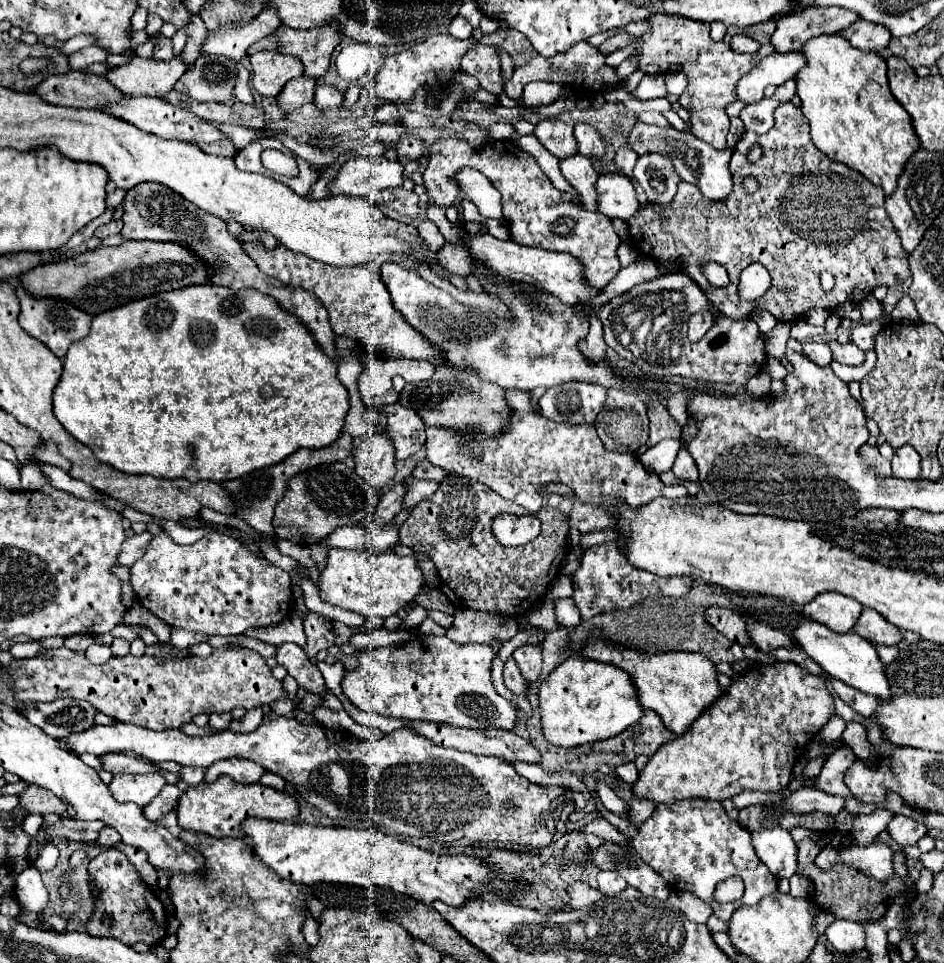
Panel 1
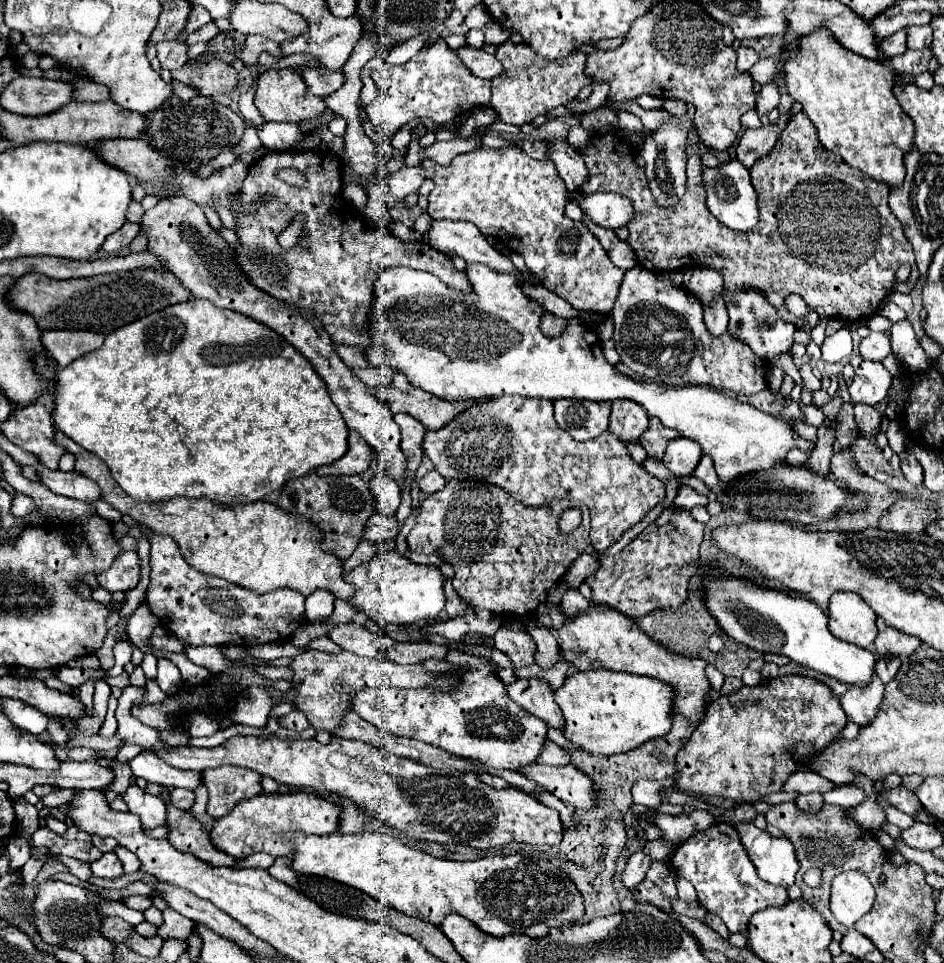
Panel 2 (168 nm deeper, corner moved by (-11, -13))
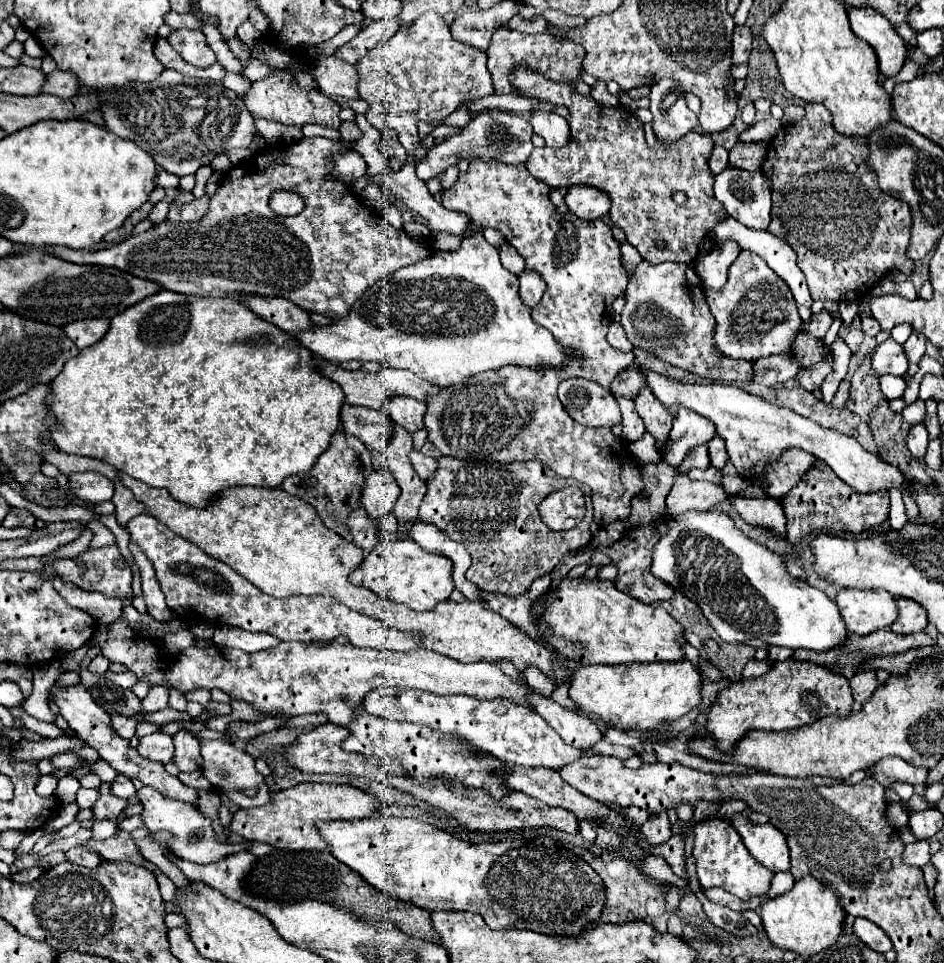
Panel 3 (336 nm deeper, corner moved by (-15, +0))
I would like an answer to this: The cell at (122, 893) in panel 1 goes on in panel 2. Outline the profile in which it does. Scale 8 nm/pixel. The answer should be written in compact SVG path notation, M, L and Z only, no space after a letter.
M105 852L99 862L91 864L91 872L93 876L101 876L101 878L117 878L123 874L123 868L115 852Z

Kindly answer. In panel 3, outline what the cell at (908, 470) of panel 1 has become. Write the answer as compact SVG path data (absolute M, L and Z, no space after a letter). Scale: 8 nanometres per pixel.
M923 423L911 425L909 433L907 433L907 449L911 451L913 459L923 459L925 451L927 451L927 429Z

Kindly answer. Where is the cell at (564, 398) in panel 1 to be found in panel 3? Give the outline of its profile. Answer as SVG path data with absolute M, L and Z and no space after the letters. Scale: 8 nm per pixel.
M565 379L559 385L559 401L565 411L585 427L613 427L621 421L615 395L591 379Z

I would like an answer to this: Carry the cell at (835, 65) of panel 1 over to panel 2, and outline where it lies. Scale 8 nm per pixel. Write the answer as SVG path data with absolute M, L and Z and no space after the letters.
M829 30L799 36L797 50L787 52L783 82L787 94L803 106L815 124L821 144L873 180L889 186L901 184L905 176L903 154L911 150L915 126L893 96L895 70L889 62L867 60L843 48Z

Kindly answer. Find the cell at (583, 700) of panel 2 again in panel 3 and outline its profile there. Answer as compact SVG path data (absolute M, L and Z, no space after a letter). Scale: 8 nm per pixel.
M685 659L681 663L581 665L571 675L569 697L583 713L597 715L607 727L621 731L655 731L683 717L701 703L701 677Z

